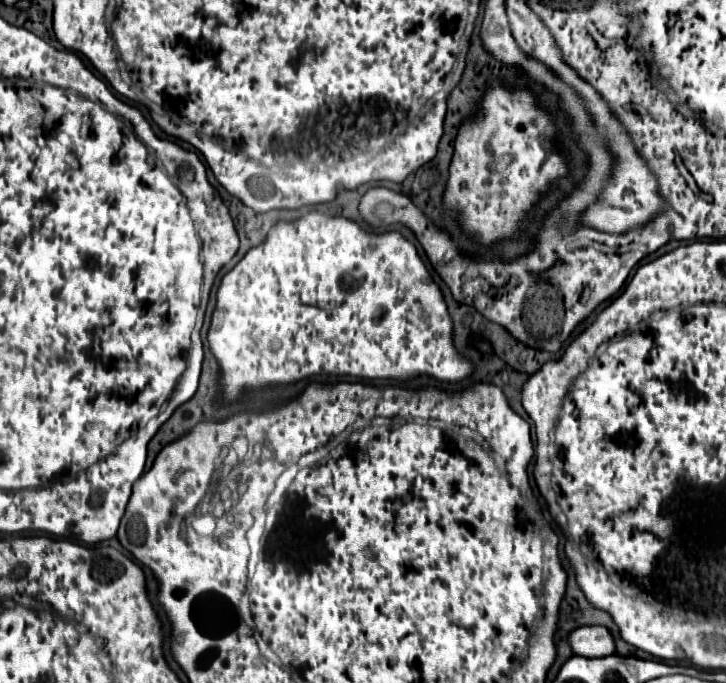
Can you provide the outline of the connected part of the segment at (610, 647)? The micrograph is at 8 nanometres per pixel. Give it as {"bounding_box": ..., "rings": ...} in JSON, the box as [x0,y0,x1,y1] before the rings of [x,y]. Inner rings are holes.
{"bounding_box":[570,626,616,658],"rings":[[[582,626],[570,634],[574,654],[584,658],[602,658],[616,652],[614,638],[604,626]]]}

